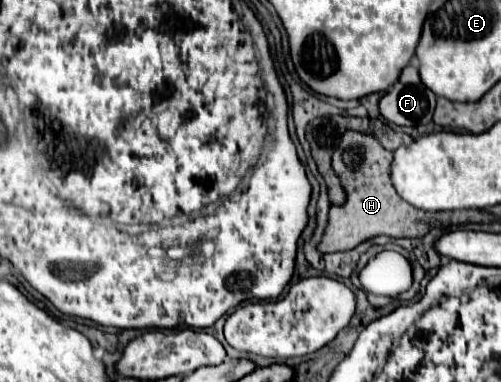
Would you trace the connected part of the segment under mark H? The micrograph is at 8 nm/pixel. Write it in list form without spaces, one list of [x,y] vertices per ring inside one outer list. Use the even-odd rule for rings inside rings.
[[[350,131],[348,141],[350,143],[338,145],[340,149],[336,149],[334,157],[332,157],[332,167],[340,175],[342,187],[344,187],[348,199],[342,207],[330,209],[330,221],[328,221],[328,227],[326,227],[326,237],[318,245],[318,249],[322,253],[348,251],[348,249],[354,249],[356,245],[360,245],[360,243],[364,243],[372,237],[378,237],[378,235],[388,235],[392,239],[424,237],[432,227],[440,225],[438,215],[424,213],[424,211],[418,211],[416,207],[410,207],[410,203],[400,199],[400,195],[394,191],[394,185],[392,185],[392,179],[390,179],[390,159],[392,159],[390,151],[380,149],[378,141],[374,137],[362,135],[358,131]],[[348,145],[364,149],[360,169],[350,169],[350,167],[344,165],[342,151]]]

